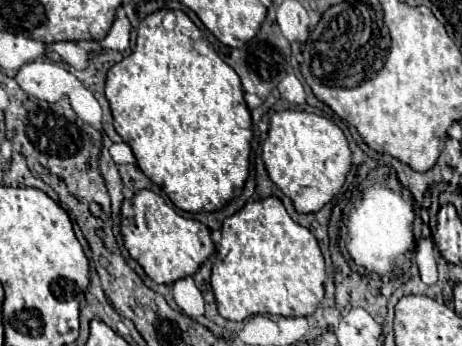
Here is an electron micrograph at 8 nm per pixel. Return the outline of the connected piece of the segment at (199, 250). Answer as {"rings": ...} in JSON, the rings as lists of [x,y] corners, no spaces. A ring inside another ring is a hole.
{"rings":[[[138,190],[130,200],[122,202],[120,232],[130,256],[156,284],[174,284],[180,278],[192,276],[214,252],[210,230],[202,222],[180,216],[162,196],[150,190]]]}

